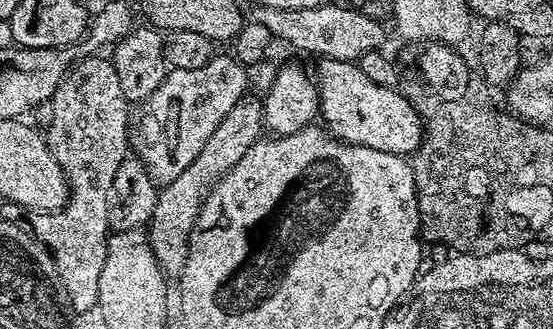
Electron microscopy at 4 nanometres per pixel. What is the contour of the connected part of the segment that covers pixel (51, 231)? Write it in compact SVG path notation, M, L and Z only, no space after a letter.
M88 54L77 59L62 78L50 101L52 117L48 120L46 139L48 149L56 155L58 166L68 180L68 202L58 212L42 212L33 215L30 230L41 240L52 254L52 260L60 275L60 281L67 285L77 308L98 305L98 278L102 278L102 266L106 262L106 246L110 229L108 226L108 207L106 198L110 194L110 182L118 174L118 166L129 159L128 125L130 123L130 101L118 86L118 74L114 74L111 59L104 60L100 54Z

